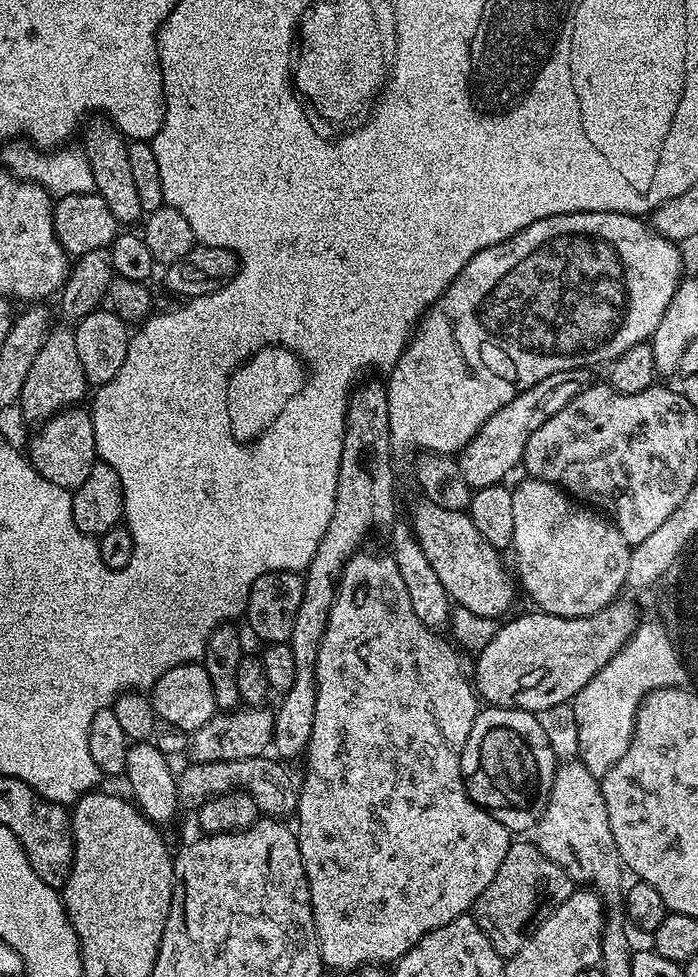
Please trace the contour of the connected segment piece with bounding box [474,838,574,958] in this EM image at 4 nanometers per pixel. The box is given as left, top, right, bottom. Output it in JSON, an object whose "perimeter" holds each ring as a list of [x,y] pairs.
{"perimeter":[[[520,838],[506,850],[506,858],[502,858],[502,866],[498,866],[498,874],[494,874],[494,882],[490,882],[490,886],[486,886],[486,890],[482,890],[482,894],[476,899],[474,915],[486,938],[490,938],[496,953],[507,958],[522,950],[538,925],[546,922],[546,918],[550,918],[550,914],[554,914],[554,910],[558,910],[558,906],[562,906],[562,902],[570,898],[573,890],[574,881],[568,877],[566,870],[562,870],[562,866],[550,862],[550,858],[546,858],[546,854],[542,854],[535,843],[528,841],[527,844],[524,838]]]}

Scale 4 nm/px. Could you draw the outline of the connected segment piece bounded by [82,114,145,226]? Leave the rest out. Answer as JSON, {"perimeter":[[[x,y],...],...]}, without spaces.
{"perimeter":[[[103,114],[93,115],[87,124],[83,129],[85,132],[82,151],[89,160],[91,170],[93,170],[96,195],[102,197],[106,206],[110,206],[110,214],[114,214],[117,225],[139,225],[145,213],[142,210],[142,201],[138,198],[138,190],[134,187],[132,171],[130,171],[129,141],[116,129],[116,125]]]}

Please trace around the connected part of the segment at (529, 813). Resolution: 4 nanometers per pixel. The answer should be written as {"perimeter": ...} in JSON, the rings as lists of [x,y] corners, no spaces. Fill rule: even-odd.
{"perimeter":[[[491,706],[481,707],[477,711],[474,726],[470,726],[470,738],[466,738],[466,746],[460,759],[464,788],[477,806],[486,809],[493,818],[502,822],[502,826],[506,826],[509,832],[524,834],[527,828],[528,831],[535,829],[548,801],[557,767],[558,759],[551,749],[549,739],[546,738],[546,731],[538,724],[535,712]]]}

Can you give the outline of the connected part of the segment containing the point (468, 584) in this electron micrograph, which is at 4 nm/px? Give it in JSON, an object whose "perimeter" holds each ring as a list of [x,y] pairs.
{"perimeter":[[[423,498],[417,500],[410,517],[412,534],[422,546],[426,562],[430,562],[442,586],[446,586],[449,600],[482,616],[500,618],[503,612],[511,613],[516,592],[518,596],[517,585],[513,577],[512,580],[508,577],[509,569],[500,560],[498,549],[478,534],[478,526],[474,526],[467,511],[455,512]]]}

